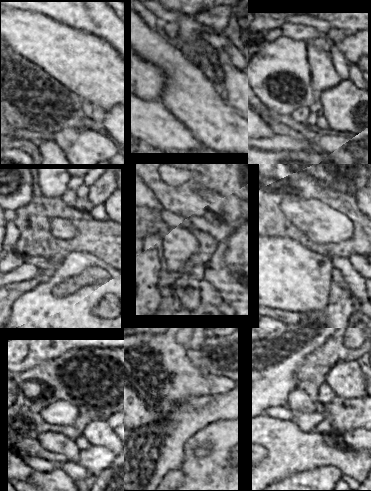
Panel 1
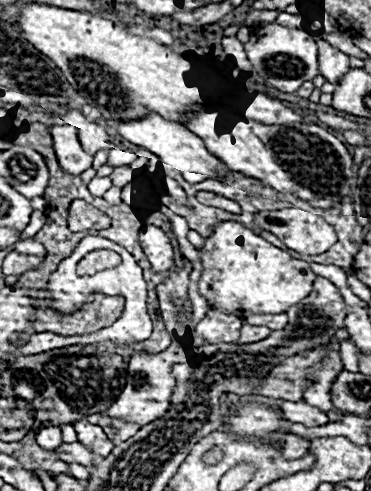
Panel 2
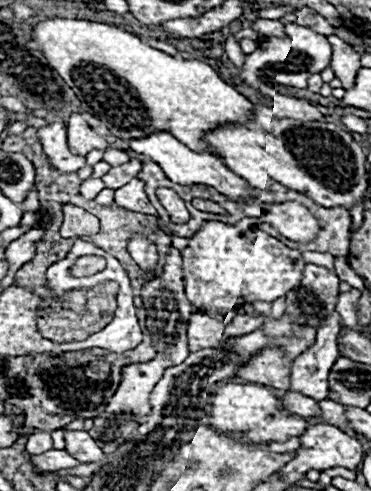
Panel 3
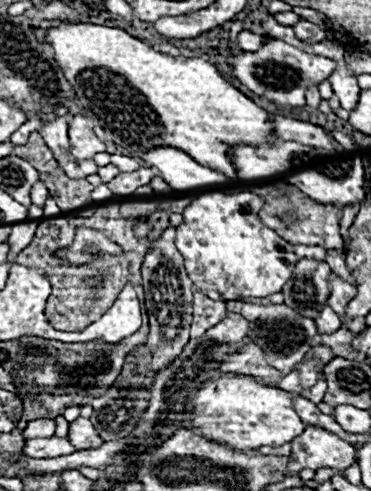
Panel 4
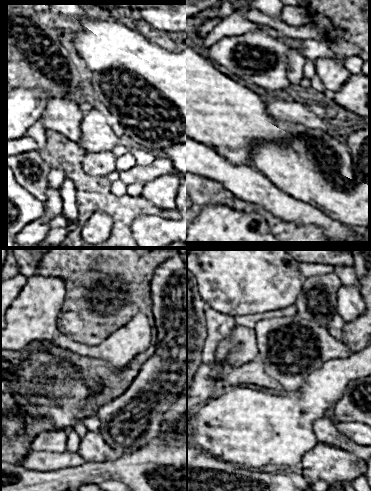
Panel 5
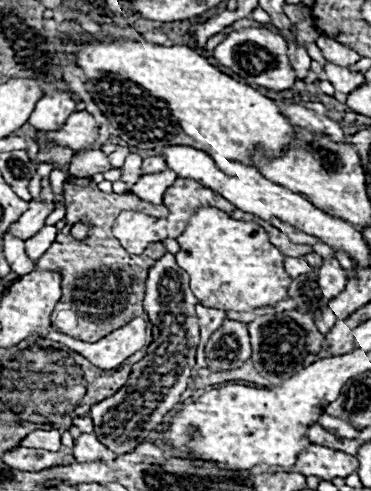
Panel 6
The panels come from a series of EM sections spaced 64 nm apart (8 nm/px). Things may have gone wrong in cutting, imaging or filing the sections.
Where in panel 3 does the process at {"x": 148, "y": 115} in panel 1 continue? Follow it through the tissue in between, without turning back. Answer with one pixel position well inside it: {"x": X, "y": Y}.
{"x": 184, "y": 167}

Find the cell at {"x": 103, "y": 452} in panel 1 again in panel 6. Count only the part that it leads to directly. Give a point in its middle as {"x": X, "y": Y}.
{"x": 25, "y": 460}

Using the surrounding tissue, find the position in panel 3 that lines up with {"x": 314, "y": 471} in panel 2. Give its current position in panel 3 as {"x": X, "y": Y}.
{"x": 309, "y": 461}

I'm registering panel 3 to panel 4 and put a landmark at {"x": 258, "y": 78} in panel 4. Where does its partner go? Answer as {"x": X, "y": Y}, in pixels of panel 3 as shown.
{"x": 254, "y": 79}

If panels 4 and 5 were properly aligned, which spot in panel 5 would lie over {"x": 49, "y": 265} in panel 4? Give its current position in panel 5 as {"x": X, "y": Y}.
{"x": 61, "y": 280}

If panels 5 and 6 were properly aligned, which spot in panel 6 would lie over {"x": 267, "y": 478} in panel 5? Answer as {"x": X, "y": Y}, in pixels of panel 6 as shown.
{"x": 261, "y": 477}

